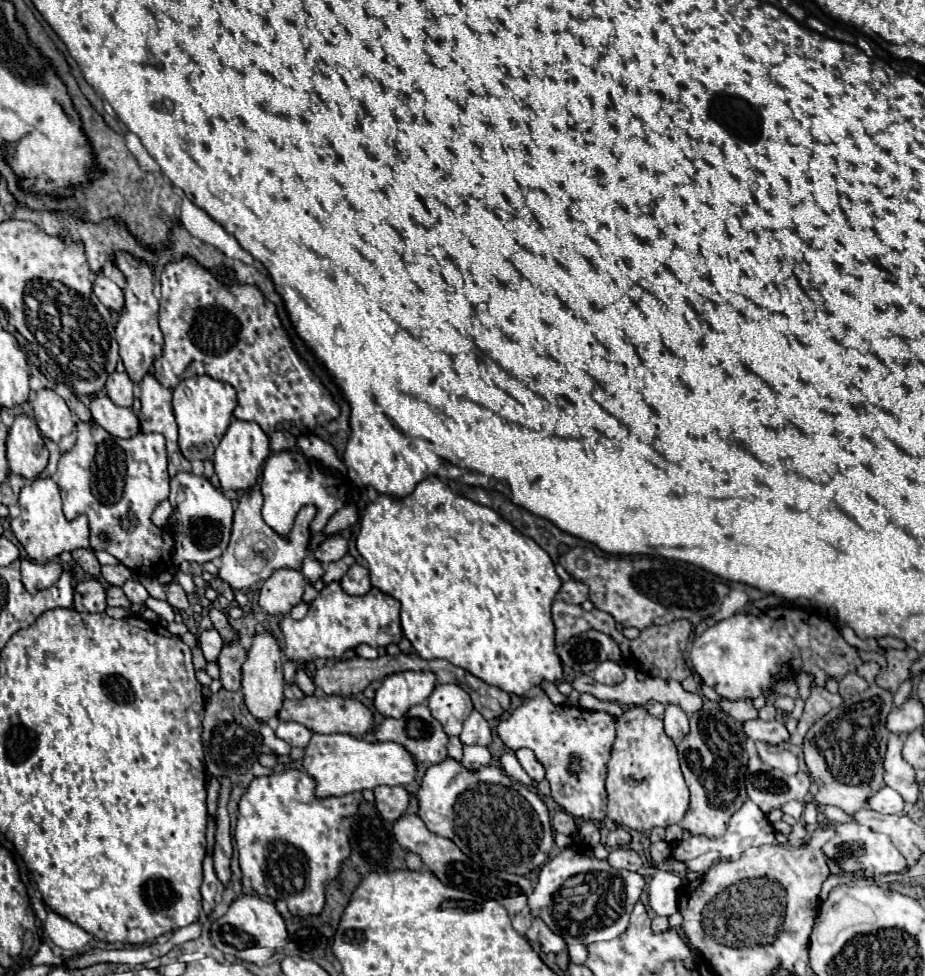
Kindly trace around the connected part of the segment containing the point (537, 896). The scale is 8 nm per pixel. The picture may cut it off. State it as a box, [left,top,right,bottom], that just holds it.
[528,845,646,945]

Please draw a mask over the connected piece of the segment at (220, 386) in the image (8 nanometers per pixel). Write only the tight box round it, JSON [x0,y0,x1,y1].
[172,375,236,461]

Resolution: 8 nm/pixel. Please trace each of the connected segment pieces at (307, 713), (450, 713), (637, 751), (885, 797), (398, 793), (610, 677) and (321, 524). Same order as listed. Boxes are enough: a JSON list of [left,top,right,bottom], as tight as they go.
[[278,693,372,735],[428,683,472,737],[608,707,688,833],[868,787,904,815],[374,785,408,821],[594,661,624,685],[262,451,348,537]]

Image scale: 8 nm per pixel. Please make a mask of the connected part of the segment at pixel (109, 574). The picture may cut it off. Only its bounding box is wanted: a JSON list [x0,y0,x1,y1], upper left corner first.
[102,565,132,587]

